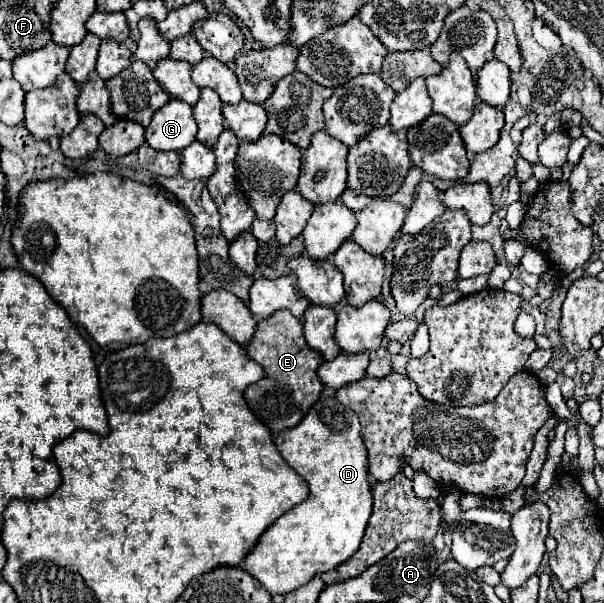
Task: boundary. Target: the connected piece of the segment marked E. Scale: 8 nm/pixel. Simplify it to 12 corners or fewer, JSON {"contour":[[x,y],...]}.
{"contour":[[279,310],[257,324],[247,354],[265,380],[253,414],[279,434],[319,400],[323,358],[303,322]]}

